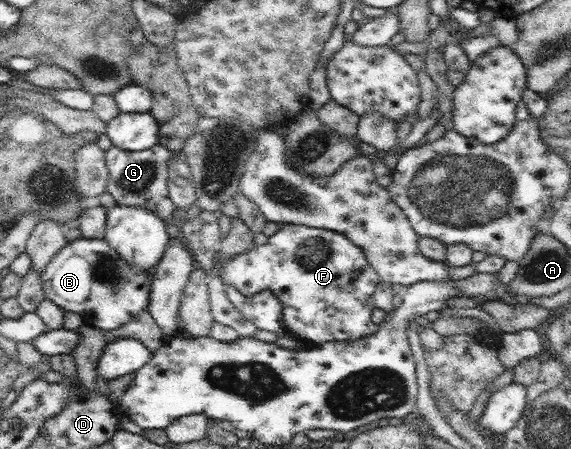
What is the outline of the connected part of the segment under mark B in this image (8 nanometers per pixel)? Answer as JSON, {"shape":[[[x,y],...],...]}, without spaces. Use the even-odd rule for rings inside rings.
{"shape":[[[78,238],[67,242],[51,258],[40,277],[46,299],[61,309],[78,313],[85,325],[111,331],[135,320],[148,310],[152,273],[124,261],[105,238]]]}

